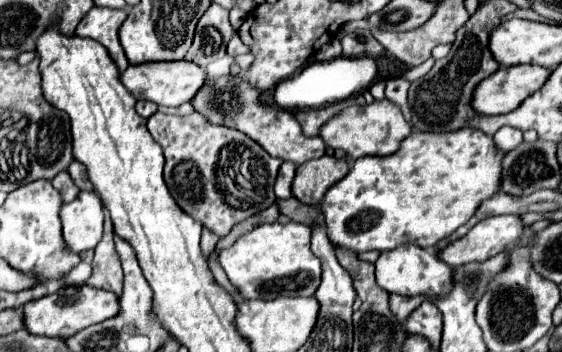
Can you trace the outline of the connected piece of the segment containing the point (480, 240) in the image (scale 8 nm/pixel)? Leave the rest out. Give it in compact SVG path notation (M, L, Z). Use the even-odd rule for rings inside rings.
M492 216L492 218L478 222L466 236L446 244L436 256L442 262L446 262L450 268L458 268L458 266L464 266L470 262L484 262L484 260L500 254L506 246L512 246L518 240L520 232L522 232L522 222L518 216Z

